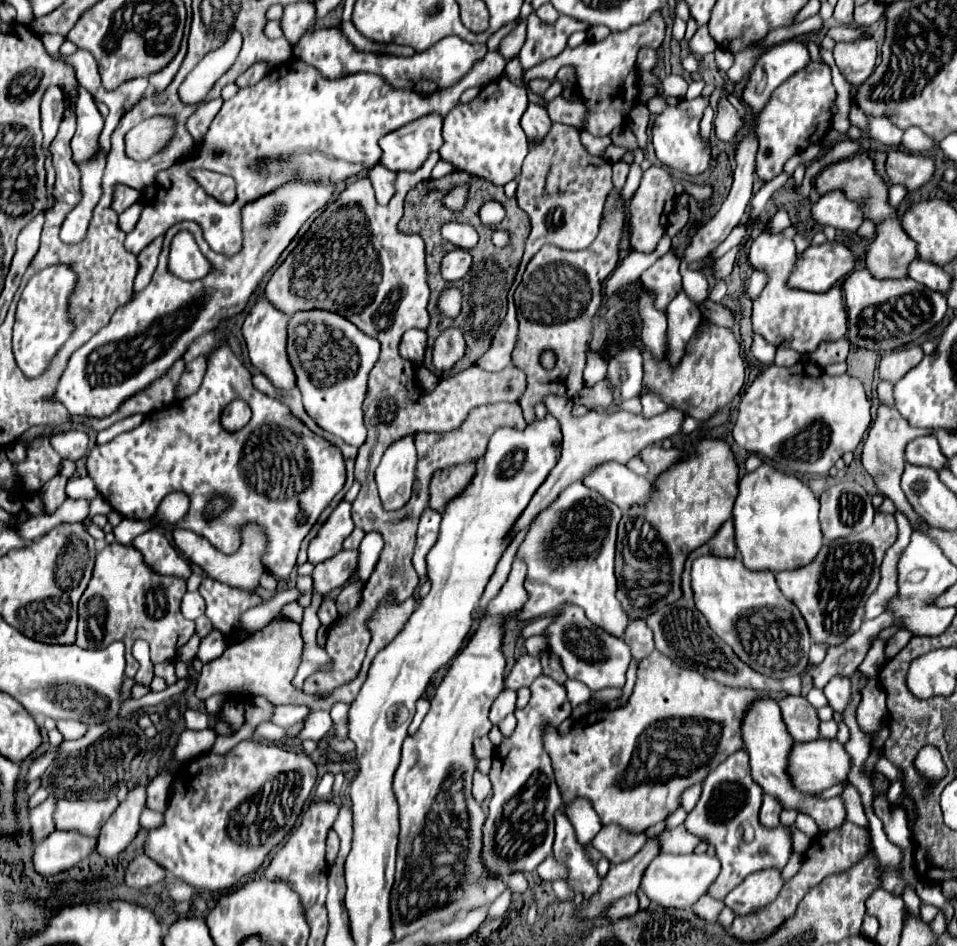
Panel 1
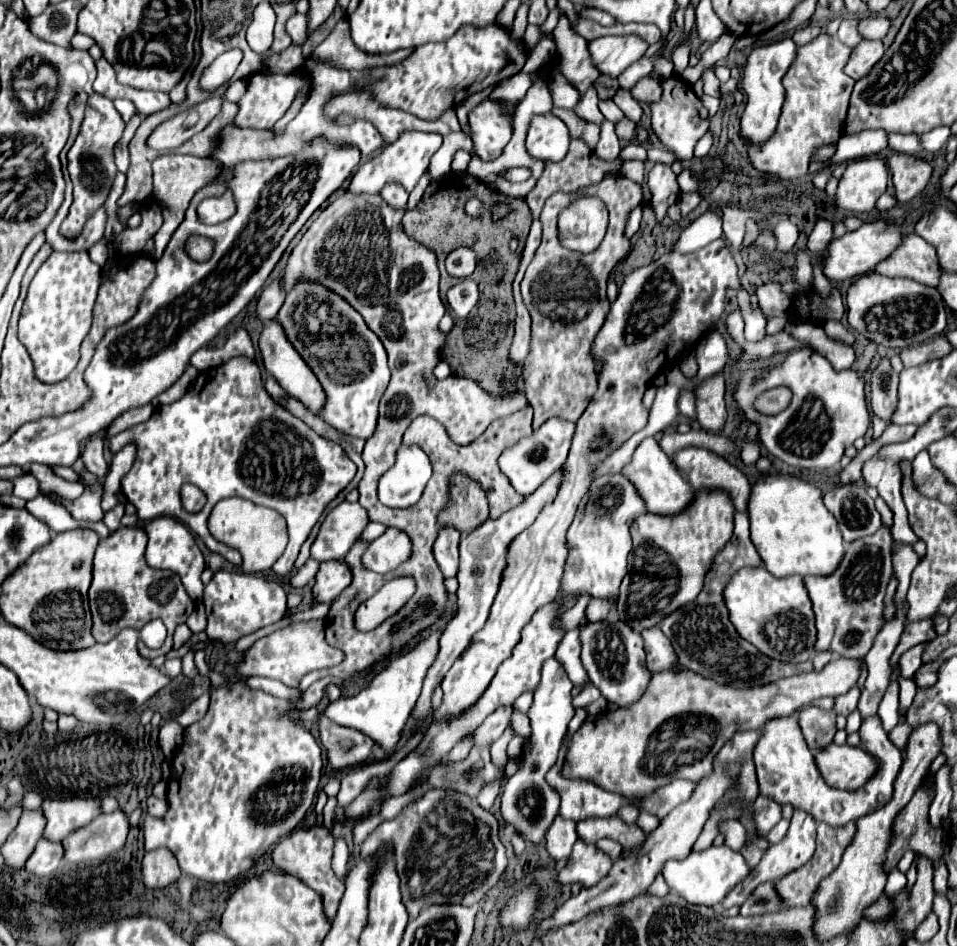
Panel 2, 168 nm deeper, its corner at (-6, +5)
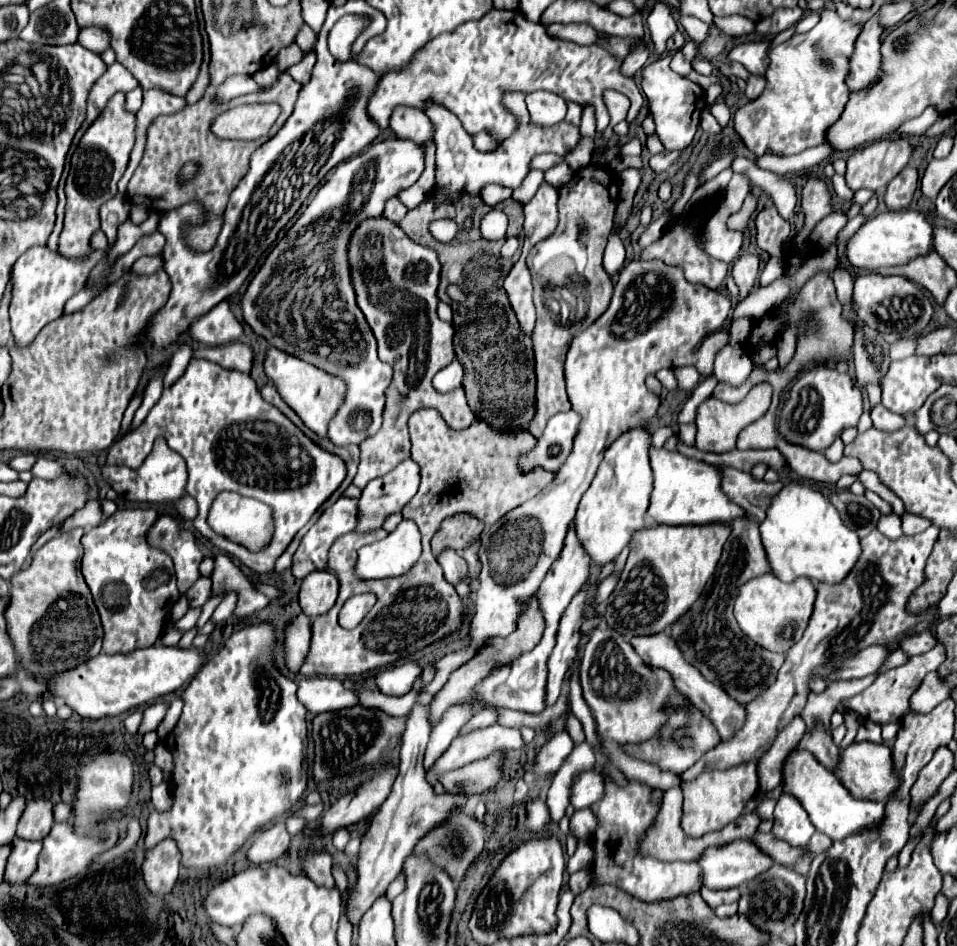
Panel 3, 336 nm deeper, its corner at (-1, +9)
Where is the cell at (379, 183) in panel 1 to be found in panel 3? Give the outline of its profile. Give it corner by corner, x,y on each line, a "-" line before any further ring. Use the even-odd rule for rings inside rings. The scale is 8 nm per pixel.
394,196
388,200
388,206
384,210
384,218
388,218
392,224
398,226
400,220
406,216
406,212
408,212
408,208
402,202
396,202
396,196

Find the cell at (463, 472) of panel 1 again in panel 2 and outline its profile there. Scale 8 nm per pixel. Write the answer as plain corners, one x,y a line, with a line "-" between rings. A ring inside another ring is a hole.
465,474
451,476
453,482
449,482
449,502
439,514
439,524
445,526
457,526
463,534
473,530
473,526
479,526
489,518
487,498
481,486
471,480

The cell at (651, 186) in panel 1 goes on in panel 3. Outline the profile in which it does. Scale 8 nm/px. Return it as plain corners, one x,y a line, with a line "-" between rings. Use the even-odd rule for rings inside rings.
664,150
660,154
652,154
650,156
650,168
654,172
664,172
670,164
676,161
678,158
678,152
672,152
672,150

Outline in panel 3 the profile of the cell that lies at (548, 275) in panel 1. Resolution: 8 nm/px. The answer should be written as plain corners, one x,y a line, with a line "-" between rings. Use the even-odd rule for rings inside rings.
592,164
576,174
580,176
574,176
558,192
558,228
552,236
538,242
528,256
528,268
534,284
534,304
538,312
536,328
532,332
538,378
536,418
530,426
530,434
534,438
542,436
546,422
554,414
570,410
564,386
564,360
568,346
576,334
584,332
606,312
614,290
612,278
602,266
602,254
616,212
618,178
608,168

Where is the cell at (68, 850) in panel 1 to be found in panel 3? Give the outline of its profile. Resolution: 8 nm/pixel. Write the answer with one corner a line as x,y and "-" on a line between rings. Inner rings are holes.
22,838
12,840
12,854
4,868
4,882
22,884
32,870
36,870
36,854
40,854
42,842
24,842

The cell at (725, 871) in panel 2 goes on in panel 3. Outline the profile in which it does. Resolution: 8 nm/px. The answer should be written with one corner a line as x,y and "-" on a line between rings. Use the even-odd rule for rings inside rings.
752,840
730,842
728,846
720,846
720,850
706,850
704,858
700,858
704,886
710,890
736,888
760,876
772,864
772,856
762,852

